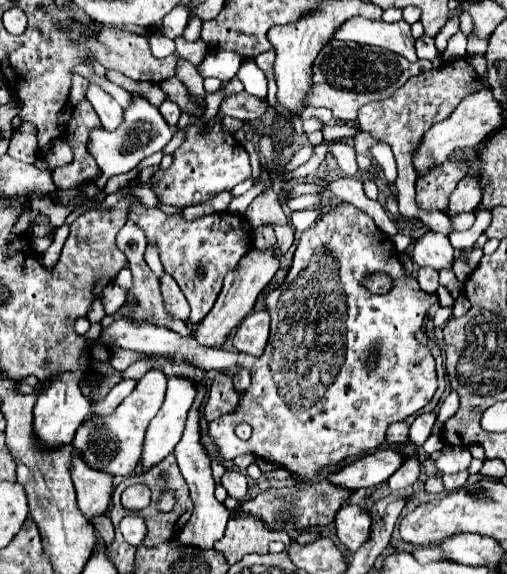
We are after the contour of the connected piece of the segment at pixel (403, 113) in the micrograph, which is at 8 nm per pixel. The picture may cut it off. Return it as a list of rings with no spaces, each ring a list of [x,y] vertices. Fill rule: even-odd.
[[[482,54],[474,56],[464,56],[464,58],[454,58],[444,62],[440,68],[430,70],[428,74],[420,74],[416,78],[410,78],[402,88],[398,88],[390,98],[380,100],[380,102],[370,102],[358,110],[358,126],[372,134],[372,138],[390,144],[396,162],[398,162],[398,178],[396,178],[396,190],[398,190],[398,204],[400,204],[400,214],[404,218],[416,218],[422,224],[430,226],[434,232],[450,234],[452,224],[446,214],[442,212],[424,212],[418,208],[414,202],[414,184],[416,184],[416,170],[412,164],[414,150],[420,146],[422,136],[430,130],[430,126],[446,120],[454,108],[460,104],[462,98],[466,98],[472,92],[478,92],[482,88],[490,88],[486,80],[486,60]]]

